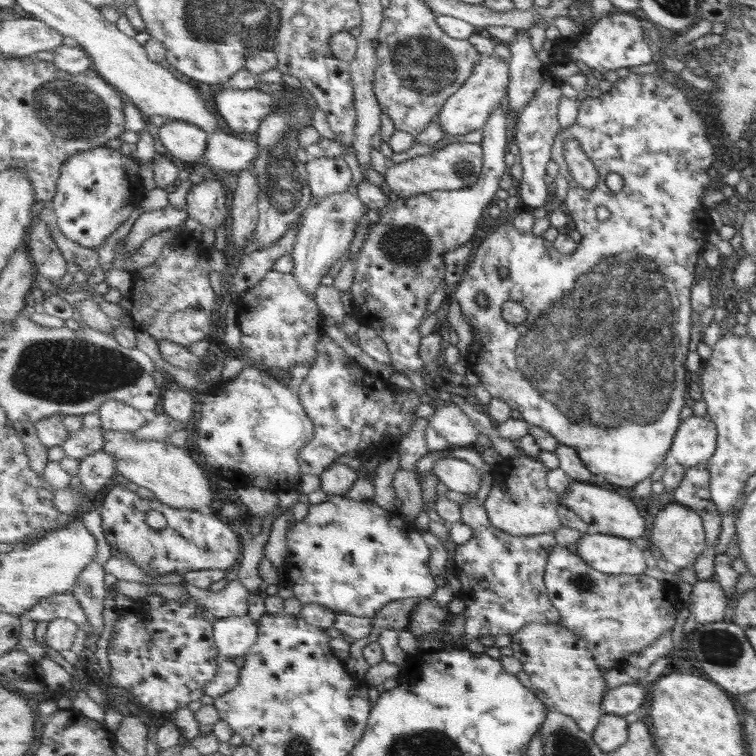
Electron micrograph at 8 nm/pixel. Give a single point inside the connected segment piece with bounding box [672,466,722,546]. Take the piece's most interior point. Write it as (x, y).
(693, 492)

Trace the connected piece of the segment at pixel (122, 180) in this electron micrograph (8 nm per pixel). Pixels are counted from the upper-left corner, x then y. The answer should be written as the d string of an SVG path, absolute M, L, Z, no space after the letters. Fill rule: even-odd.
M106 145L70 157L64 164L57 197L51 202L62 232L86 248L102 246L146 198L147 190L140 179L141 166L140 161L136 162L136 154L126 155Z

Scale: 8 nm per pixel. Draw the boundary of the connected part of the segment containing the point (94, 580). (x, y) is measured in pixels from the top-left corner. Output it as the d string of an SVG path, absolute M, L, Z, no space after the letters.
M92 562L92 566L88 566L88 570L82 572L82 577L80 582L74 587L73 593L80 599L82 606L88 613L91 620L91 625L95 630L95 636L92 636L91 644L92 649L95 651L96 647L93 646L93 642L97 642L101 634L104 634L106 630L106 620L104 620L104 608L106 608L106 594L108 594L109 586L106 584L106 574L105 566L100 564L100 562Z

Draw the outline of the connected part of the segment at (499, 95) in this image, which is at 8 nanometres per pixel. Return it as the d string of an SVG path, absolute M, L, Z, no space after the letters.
M483 55L481 62L475 68L473 77L454 97L449 98L438 119L442 123L448 136L464 136L474 130L485 128L493 115L500 107L505 107L511 86L511 65L501 60L497 55Z

